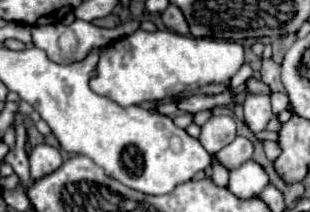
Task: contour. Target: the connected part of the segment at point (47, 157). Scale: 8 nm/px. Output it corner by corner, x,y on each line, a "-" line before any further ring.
37,145
33,149
33,153
29,155
29,163
31,163
31,181
37,181
37,179
53,173
55,169
59,169
63,159
55,147

